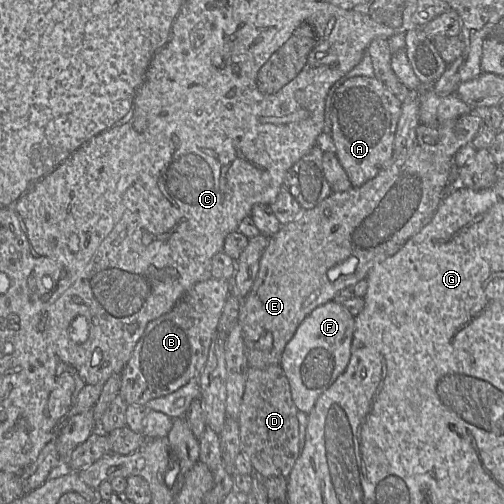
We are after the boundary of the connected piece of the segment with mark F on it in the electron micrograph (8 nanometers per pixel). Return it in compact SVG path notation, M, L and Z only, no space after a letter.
M335 300L315 308L299 324L280 361L298 410L309 414L320 395L345 371L351 357L354 329L355 317Z

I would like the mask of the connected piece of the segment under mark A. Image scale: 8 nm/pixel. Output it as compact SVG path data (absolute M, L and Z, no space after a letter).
M341 78L329 90L325 104L324 131L335 144L335 154L353 187L374 178L393 160L395 133L401 115L401 102L377 78Z

